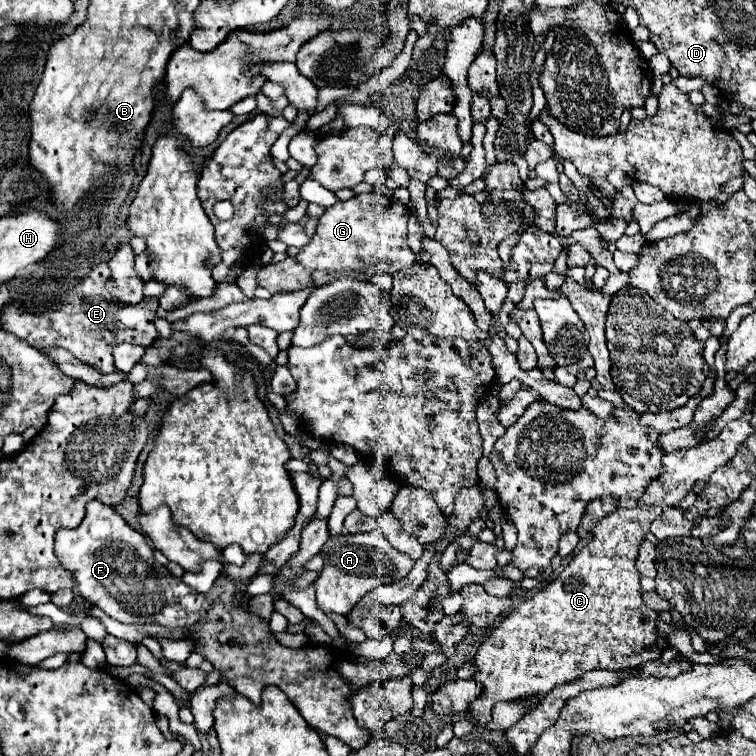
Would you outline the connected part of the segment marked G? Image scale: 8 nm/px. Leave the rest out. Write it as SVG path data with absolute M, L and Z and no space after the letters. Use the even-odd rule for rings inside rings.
M378 192L356 194L348 202L336 202L334 206L326 208L326 212L320 216L310 244L302 248L300 254L296 254L294 258L262 266L262 270L258 272L258 284L276 294L302 290L304 286L310 286L314 270L370 270L376 264L380 264L386 274L394 274L402 268L408 268L412 266L412 262L416 262L416 256L406 244L408 218L410 208L406 204L398 202L396 198L386 198ZM372 202L380 202L380 208L372 208Z

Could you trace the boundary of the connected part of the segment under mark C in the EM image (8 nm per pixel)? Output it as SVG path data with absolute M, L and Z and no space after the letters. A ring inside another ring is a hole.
M749 402L744 414L728 422L714 440L664 455L663 471L648 485L638 506L632 510L618 508L600 520L598 526L592 528L590 542L570 560L562 574L534 598L514 608L500 626L486 636L474 656L478 668L474 680L482 684L482 694L468 704L468 714L476 726L490 722L490 712L496 702L532 694L544 696L554 686L580 678L580 674L588 670L624 670L660 656L660 650L650 650L658 638L658 614L644 606L640 598L640 574L634 566L638 546L648 534L650 524L665 508L678 505L698 480L708 480L754 432L748 424L752 406L753 402Z

